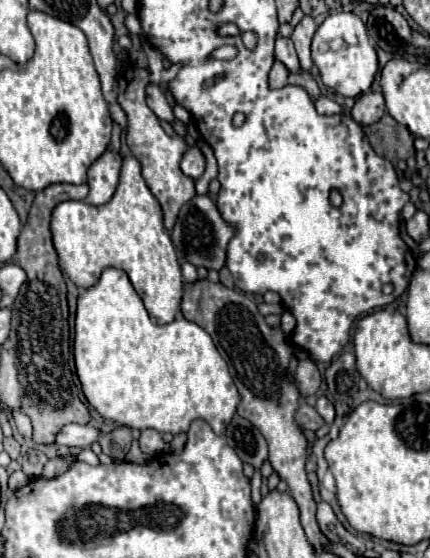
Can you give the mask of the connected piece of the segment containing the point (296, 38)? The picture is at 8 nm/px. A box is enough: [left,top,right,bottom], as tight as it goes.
[291,17,317,73]

